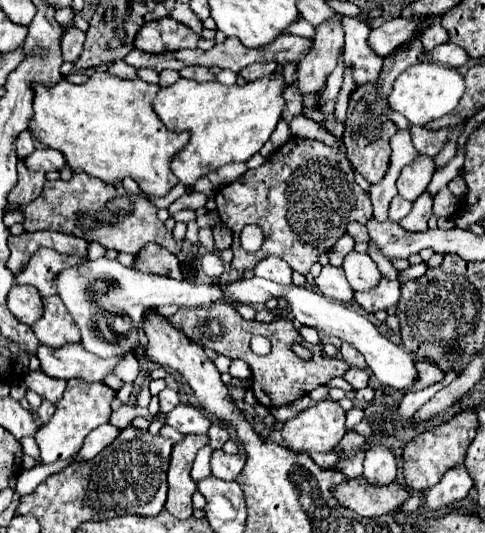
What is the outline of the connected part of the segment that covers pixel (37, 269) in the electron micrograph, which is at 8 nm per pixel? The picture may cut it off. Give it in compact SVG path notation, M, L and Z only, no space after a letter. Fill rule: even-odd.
M42 248L40 252L36 252L36 256L32 256L32 260L28 262L28 268L24 268L24 272L20 272L20 276L16 276L16 284L30 284L36 286L40 296L54 296L56 286L54 286L54 278L72 266L80 266L88 262L88 258L80 258L80 256L64 256L58 252L52 252L48 248Z

